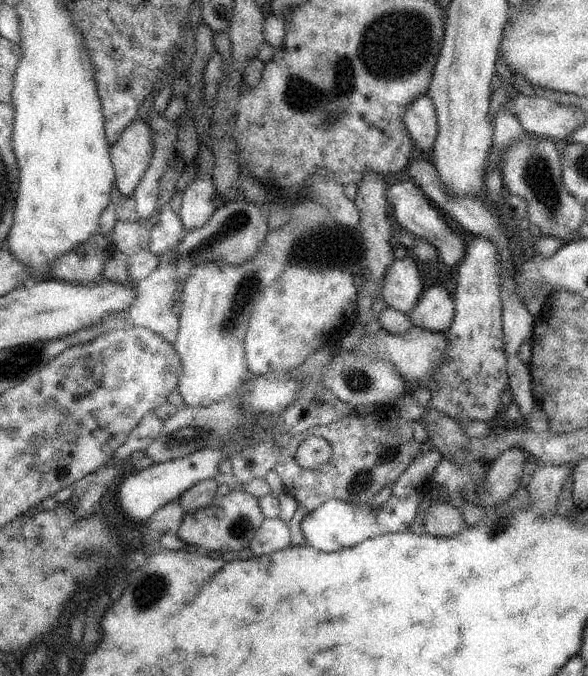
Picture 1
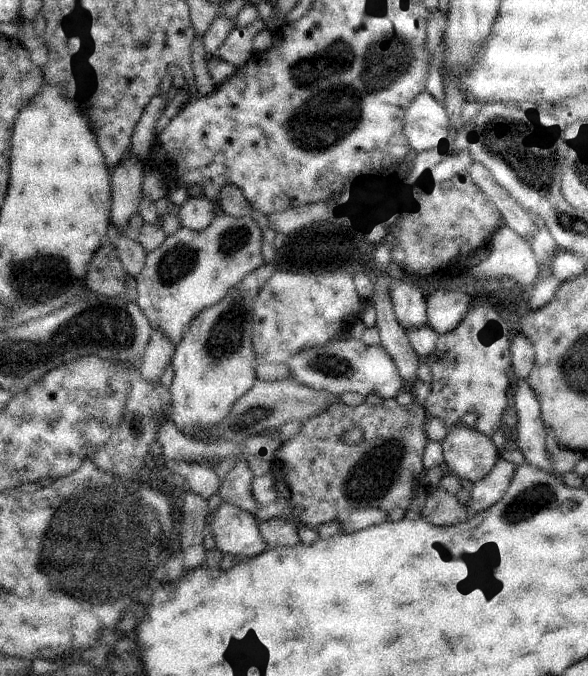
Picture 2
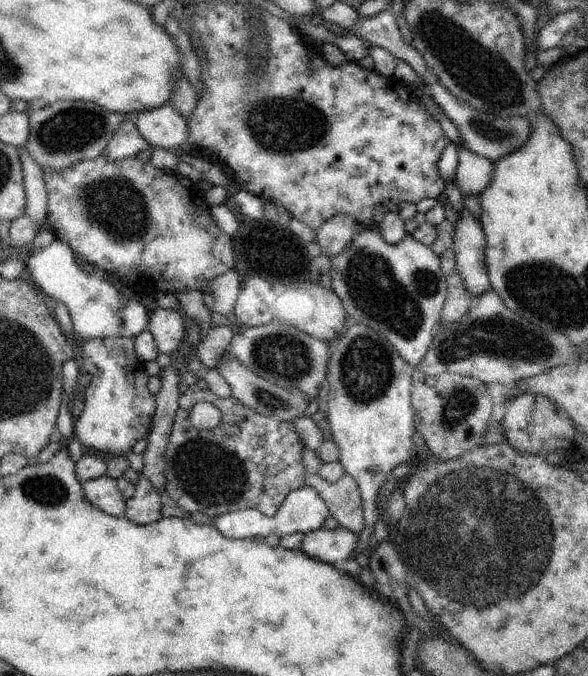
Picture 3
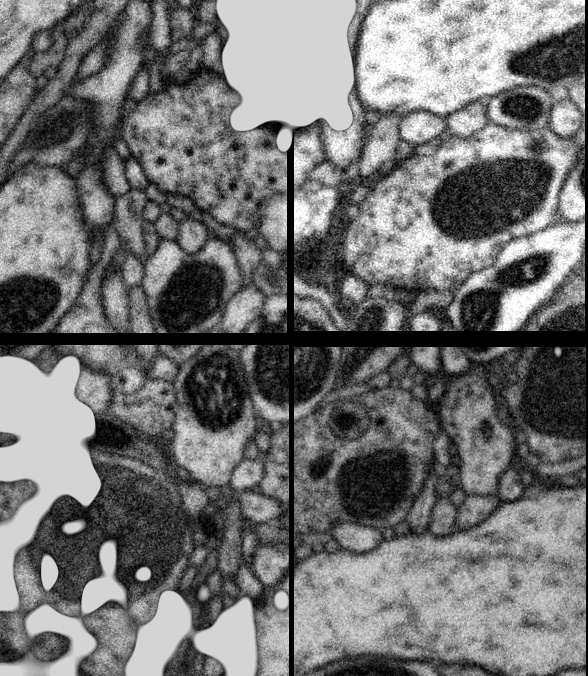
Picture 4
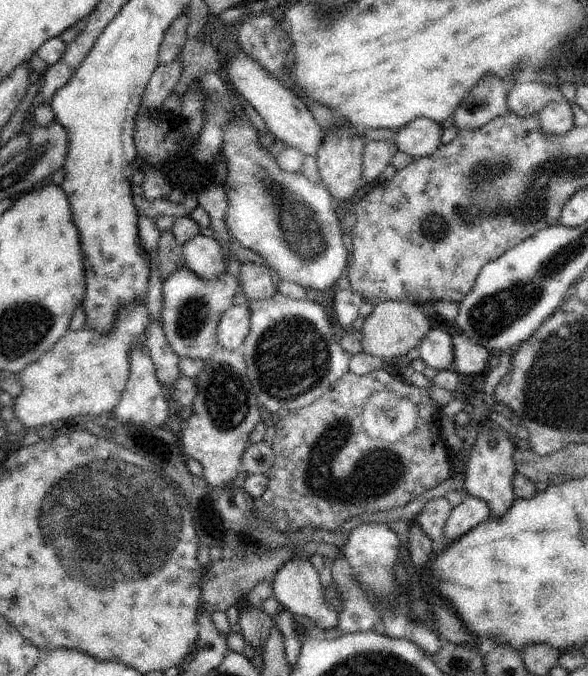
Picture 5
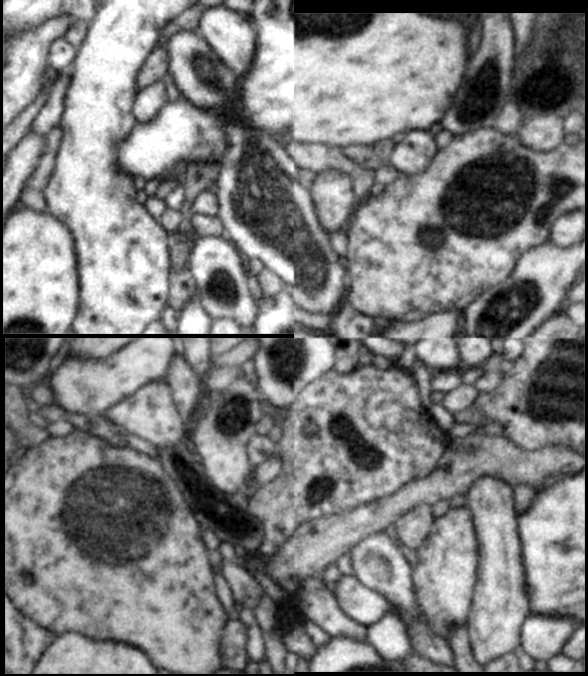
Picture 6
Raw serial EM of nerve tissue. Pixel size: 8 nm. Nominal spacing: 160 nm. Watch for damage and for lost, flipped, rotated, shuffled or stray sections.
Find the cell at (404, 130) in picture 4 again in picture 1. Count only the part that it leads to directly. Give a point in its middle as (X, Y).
(422, 119)

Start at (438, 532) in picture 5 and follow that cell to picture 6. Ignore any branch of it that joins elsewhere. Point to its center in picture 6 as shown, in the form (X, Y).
(414, 528)

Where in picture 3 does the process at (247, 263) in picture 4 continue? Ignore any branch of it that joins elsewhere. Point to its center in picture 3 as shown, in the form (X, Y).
(333, 234)

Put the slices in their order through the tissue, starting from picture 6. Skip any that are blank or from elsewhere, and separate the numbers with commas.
6, 5, 4, 3, 2, 1

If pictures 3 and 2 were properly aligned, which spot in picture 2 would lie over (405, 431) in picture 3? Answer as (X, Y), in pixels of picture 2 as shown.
(182, 431)

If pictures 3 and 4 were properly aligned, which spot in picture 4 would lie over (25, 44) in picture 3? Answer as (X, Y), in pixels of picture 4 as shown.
(558, 37)

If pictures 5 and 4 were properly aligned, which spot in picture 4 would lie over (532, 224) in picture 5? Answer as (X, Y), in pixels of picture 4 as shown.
(528, 217)

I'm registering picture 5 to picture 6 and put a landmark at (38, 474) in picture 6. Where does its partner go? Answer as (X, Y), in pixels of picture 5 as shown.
(33, 477)

